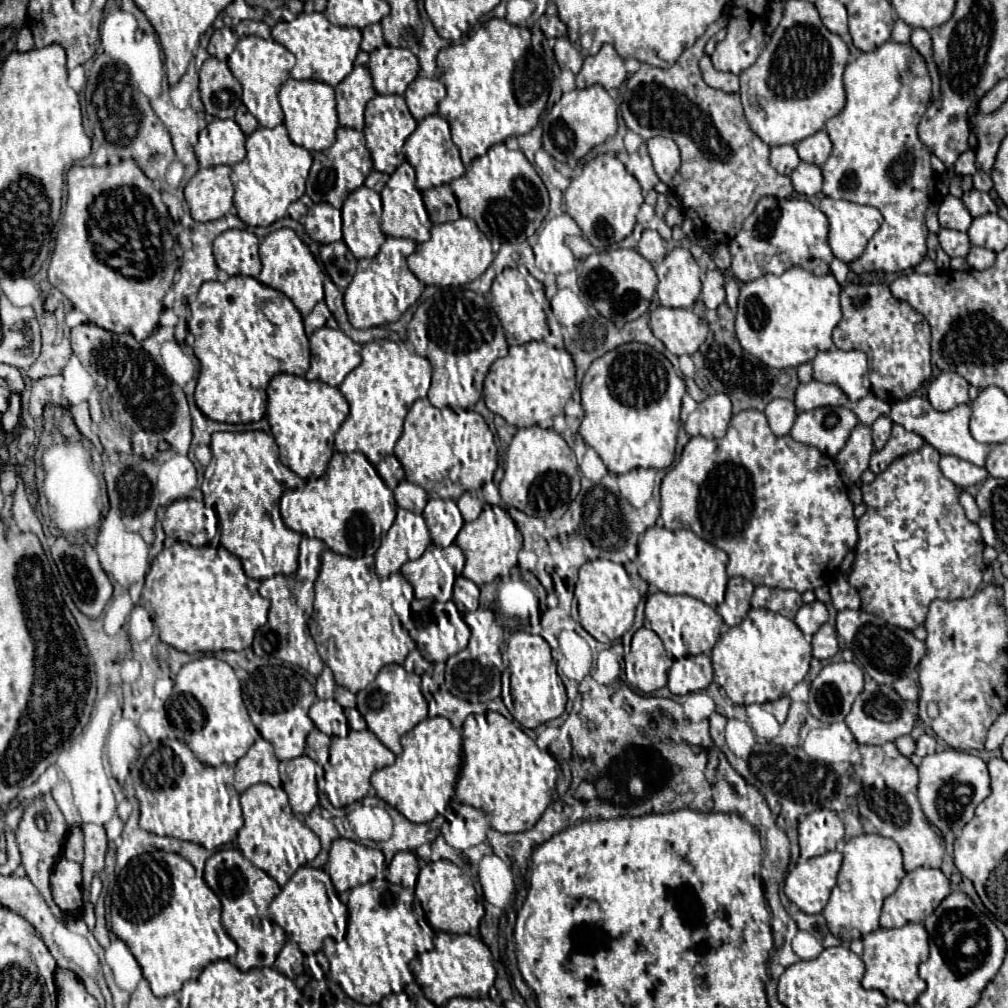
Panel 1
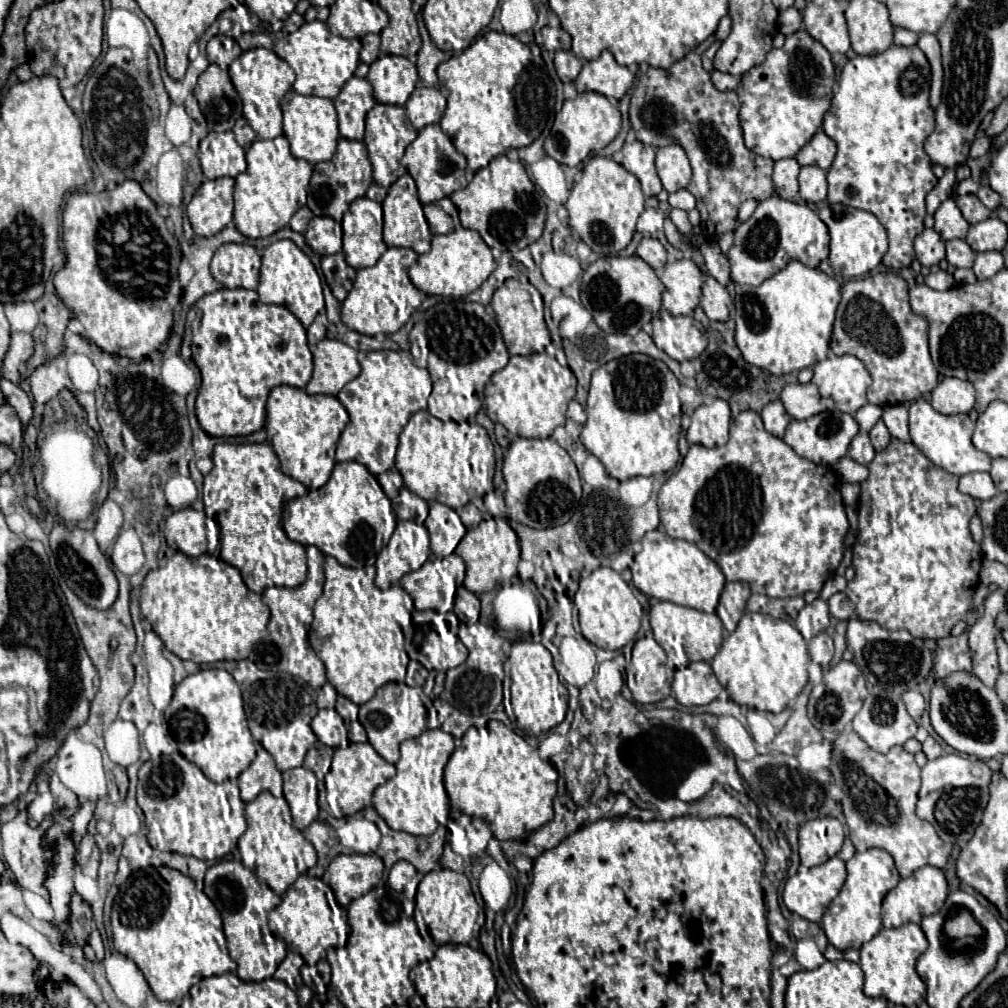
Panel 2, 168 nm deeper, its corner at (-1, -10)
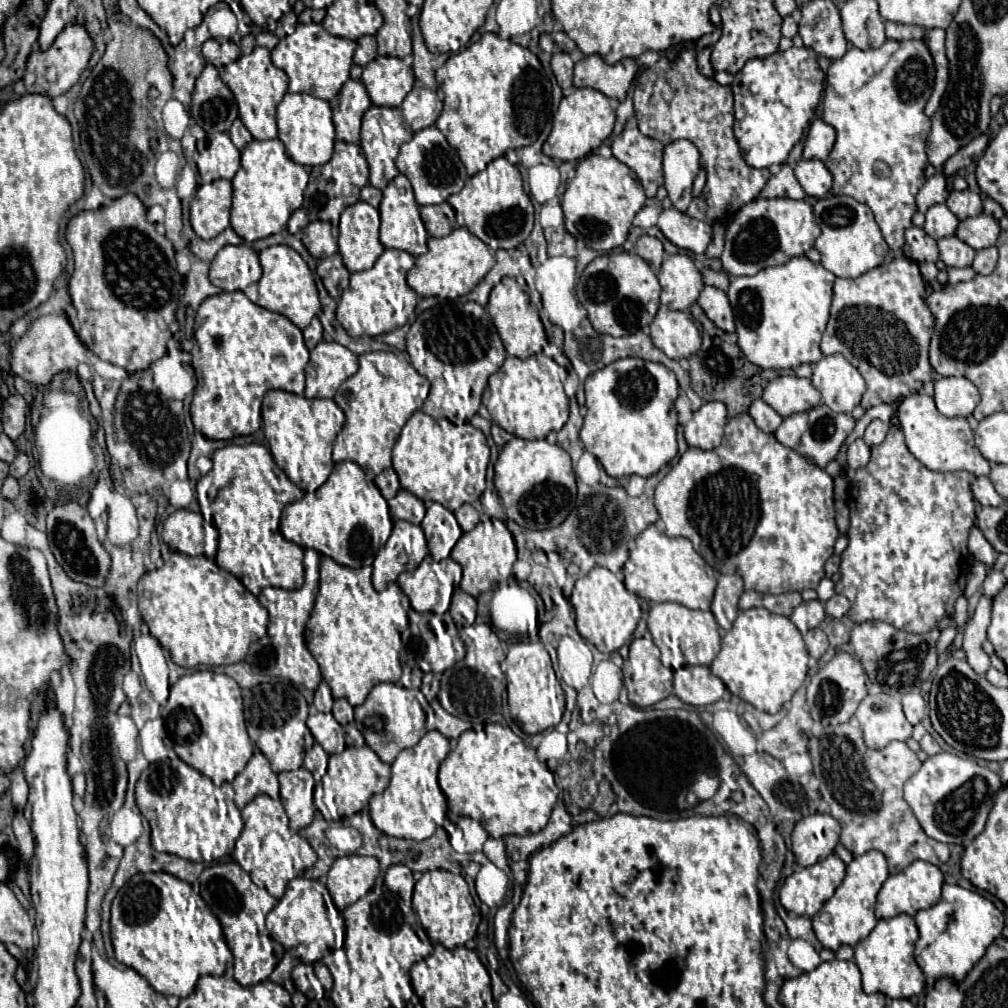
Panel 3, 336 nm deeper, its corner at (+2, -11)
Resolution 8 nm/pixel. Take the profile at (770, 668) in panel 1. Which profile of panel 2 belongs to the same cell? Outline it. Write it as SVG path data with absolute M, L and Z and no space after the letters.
M746 612L740 618L738 628L722 642L718 654L712 658L712 670L732 702L774 714L788 708L802 692L808 682L808 664L806 640L790 622L754 612Z

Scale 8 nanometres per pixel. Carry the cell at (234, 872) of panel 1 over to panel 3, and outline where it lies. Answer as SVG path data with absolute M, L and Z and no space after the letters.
M229 861L227 865L217 863L213 867L203 869L199 881L201 897L211 907L211 911L217 913L217 919L223 925L223 935L233 953L234 978L245 987L265 981L285 952L280 943L265 933L267 913L275 907L277 899L271 897L265 889L259 889L251 881L249 873L235 865L235 861Z

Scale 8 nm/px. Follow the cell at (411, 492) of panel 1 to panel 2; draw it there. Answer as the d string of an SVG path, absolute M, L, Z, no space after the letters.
M402 488L400 494L392 500L396 518L400 520L414 520L416 524L424 524L428 516L428 504L420 496L412 494L408 488Z

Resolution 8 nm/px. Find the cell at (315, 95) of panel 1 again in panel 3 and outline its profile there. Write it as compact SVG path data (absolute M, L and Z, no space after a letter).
M287 93L277 107L277 129L279 139L285 145L285 153L305 167L325 165L333 155L335 127L331 121L331 107L325 99L309 93Z

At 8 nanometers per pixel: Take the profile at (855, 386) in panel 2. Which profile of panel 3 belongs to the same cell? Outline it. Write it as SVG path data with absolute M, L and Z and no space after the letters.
M821 357L813 365L813 387L821 393L821 401L835 413L851 413L865 393L861 373L843 357Z

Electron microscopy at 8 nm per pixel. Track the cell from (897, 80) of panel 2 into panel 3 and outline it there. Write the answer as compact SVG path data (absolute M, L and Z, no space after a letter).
M887 39L877 49L861 51L851 47L841 59L835 59L827 71L823 119L835 127L837 141L827 157L827 169L833 175L833 195L849 195L859 203L865 203L873 215L887 245L897 251L905 245L905 229L911 227L911 217L917 211L915 195L925 183L923 169L927 165L925 141L931 131L931 121L923 113L925 103L935 83L935 63L929 47L923 39L893 41Z

